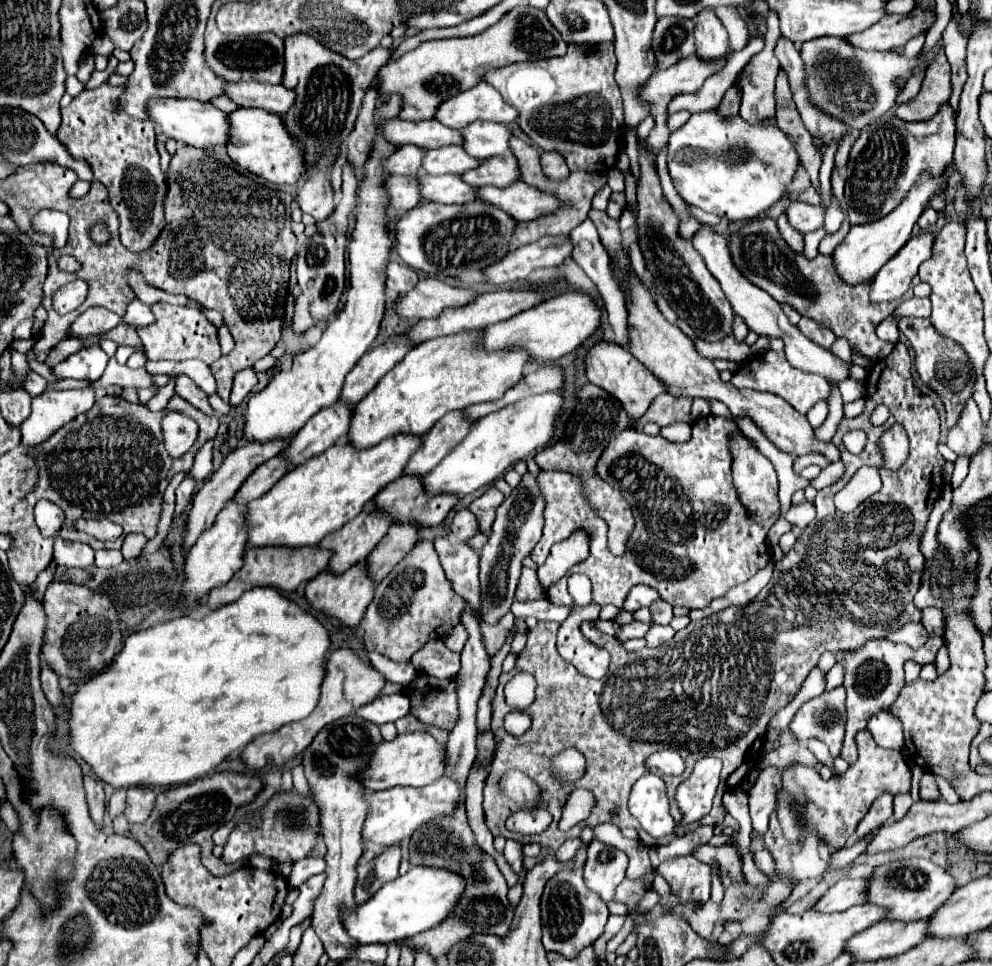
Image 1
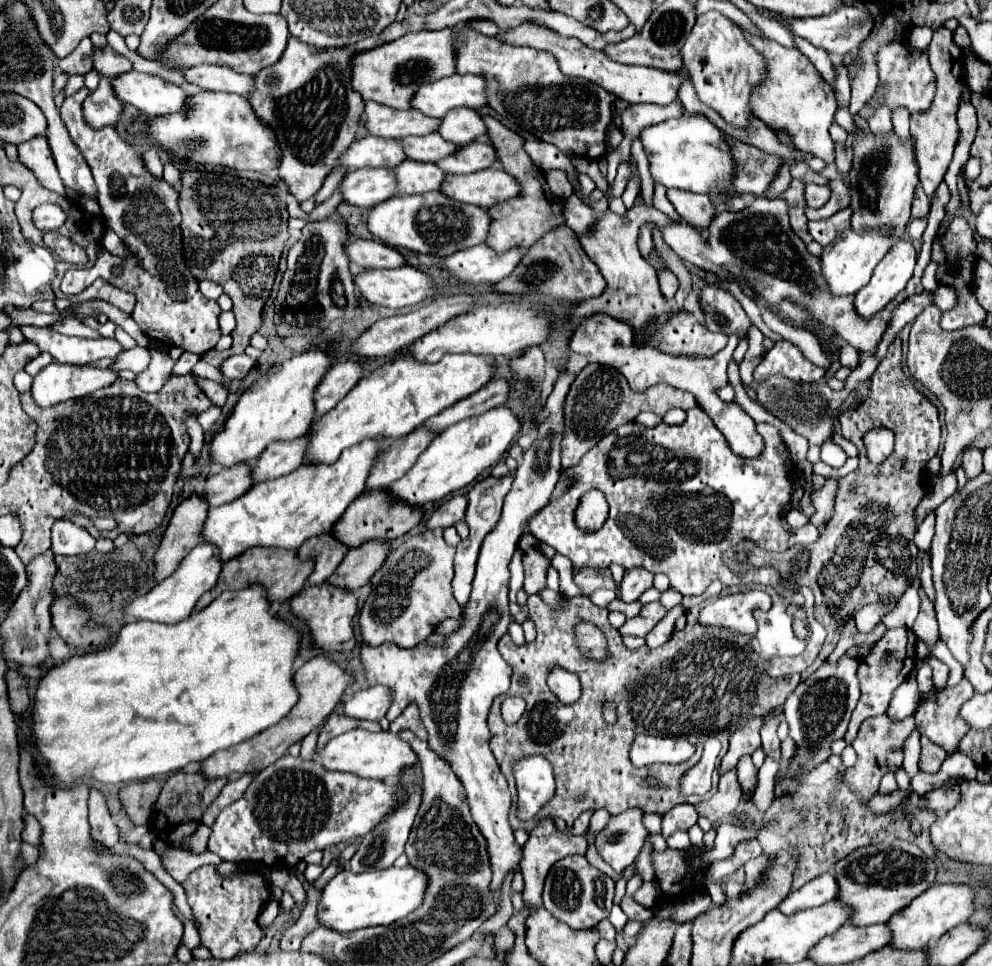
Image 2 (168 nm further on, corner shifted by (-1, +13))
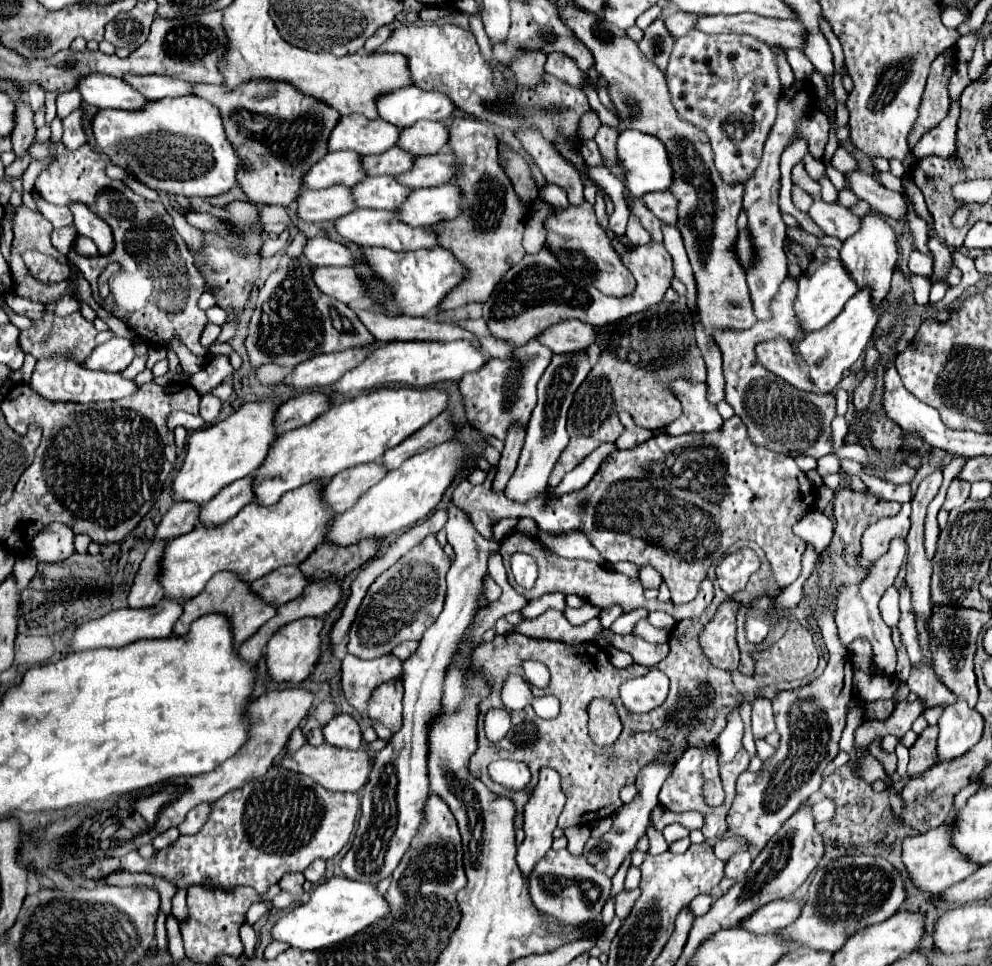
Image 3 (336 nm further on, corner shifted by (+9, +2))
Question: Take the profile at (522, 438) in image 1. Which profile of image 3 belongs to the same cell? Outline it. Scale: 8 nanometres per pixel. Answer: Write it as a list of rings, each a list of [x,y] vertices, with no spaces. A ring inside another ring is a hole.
[[[444,442],[436,448],[430,448],[422,454],[408,458],[400,468],[390,470],[384,476],[384,480],[368,488],[368,492],[364,492],[364,496],[360,496],[360,500],[348,512],[336,514],[328,522],[326,540],[336,546],[352,546],[366,538],[382,540],[392,534],[404,532],[406,528],[424,520],[432,510],[436,510],[446,488],[456,476],[458,466],[466,458],[468,458],[468,452],[458,442]]]

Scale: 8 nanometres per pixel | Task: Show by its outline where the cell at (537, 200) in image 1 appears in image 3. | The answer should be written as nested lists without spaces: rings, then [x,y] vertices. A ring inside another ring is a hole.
[[[454,184],[412,190],[402,208],[396,210],[400,222],[408,226],[428,226],[450,220],[460,212],[460,190]]]

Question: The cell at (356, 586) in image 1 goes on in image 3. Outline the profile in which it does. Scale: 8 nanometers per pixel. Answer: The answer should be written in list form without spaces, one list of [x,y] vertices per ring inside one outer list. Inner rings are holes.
[[[300,618],[282,626],[266,646],[268,676],[278,684],[282,682],[300,684],[302,680],[306,680],[320,656],[320,630],[322,630],[322,618]]]

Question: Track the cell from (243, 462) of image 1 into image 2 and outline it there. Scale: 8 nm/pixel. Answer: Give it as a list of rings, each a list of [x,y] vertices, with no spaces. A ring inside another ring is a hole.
[[[192,493],[176,509],[156,553],[156,581],[166,579],[178,567],[178,563],[202,541],[202,525],[206,523],[206,497]]]

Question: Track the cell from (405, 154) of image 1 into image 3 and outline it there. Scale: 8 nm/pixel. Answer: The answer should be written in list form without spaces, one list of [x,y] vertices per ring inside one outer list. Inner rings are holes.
[[[328,152],[304,174],[304,188],[322,190],[334,184],[352,188],[364,176],[366,174],[360,166],[360,156],[356,152]]]

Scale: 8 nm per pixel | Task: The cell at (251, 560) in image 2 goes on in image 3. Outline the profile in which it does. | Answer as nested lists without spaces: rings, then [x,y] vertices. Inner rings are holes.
[[[218,572],[216,576],[212,576],[212,580],[208,580],[204,592],[200,592],[200,596],[192,598],[192,600],[186,600],[184,602],[184,612],[182,616],[178,618],[178,622],[174,624],[174,630],[172,634],[176,636],[184,636],[190,628],[190,624],[198,618],[198,616],[204,616],[204,614],[224,614],[230,622],[232,622],[232,638],[234,638],[234,648],[240,648],[240,644],[244,640],[248,640],[264,622],[268,622],[274,614],[276,614],[276,608],[260,602],[260,598],[256,598],[252,592],[248,592],[248,584],[240,582],[234,574],[230,572]]]

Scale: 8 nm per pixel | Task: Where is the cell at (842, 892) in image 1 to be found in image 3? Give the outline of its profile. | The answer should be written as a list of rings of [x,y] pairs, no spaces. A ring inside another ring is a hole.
[[[774,900],[760,908],[760,912],[754,912],[754,916],[748,916],[748,920],[742,920],[740,928],[756,934],[772,934],[790,926],[800,916],[800,908],[802,904],[796,900]]]

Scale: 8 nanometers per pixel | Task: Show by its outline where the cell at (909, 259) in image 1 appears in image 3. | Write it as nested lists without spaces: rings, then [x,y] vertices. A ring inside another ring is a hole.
[[[858,290],[856,296],[852,296],[848,300],[848,304],[844,304],[844,308],[836,316],[836,320],[832,320],[826,328],[812,332],[810,336],[804,336],[802,344],[798,342],[798,354],[802,352],[800,358],[808,364],[808,374],[812,378],[812,382],[816,384],[818,392],[828,394],[838,388],[844,370],[848,370],[852,364],[856,364],[858,358],[862,356],[862,352],[864,352],[864,348],[876,328],[878,316],[880,316],[880,308],[876,310],[870,304],[870,292]]]

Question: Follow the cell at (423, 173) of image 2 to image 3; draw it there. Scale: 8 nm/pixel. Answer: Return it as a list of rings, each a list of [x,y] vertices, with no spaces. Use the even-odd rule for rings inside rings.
[[[368,176],[352,188],[352,198],[358,208],[396,210],[410,194],[410,188],[398,184],[392,176]]]

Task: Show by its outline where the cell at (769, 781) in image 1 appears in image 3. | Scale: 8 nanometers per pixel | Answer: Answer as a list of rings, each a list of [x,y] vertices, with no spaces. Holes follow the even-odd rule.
[[[756,696],[752,702],[752,732],[756,738],[764,738],[774,730],[772,702],[764,696]]]

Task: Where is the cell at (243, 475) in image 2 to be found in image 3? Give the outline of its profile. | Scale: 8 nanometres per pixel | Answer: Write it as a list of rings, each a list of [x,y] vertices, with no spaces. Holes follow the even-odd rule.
[[[182,502],[182,504],[174,504],[166,516],[160,520],[160,524],[156,526],[154,532],[154,540],[162,540],[168,542],[180,534],[186,534],[190,530],[196,528],[198,524],[198,504],[192,502]]]

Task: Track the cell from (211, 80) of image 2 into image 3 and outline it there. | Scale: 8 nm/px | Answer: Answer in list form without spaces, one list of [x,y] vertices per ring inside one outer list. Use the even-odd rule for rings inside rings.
[[[124,76],[132,88],[136,88],[148,100],[162,100],[166,96],[184,96],[192,92],[192,84],[170,76]]]

